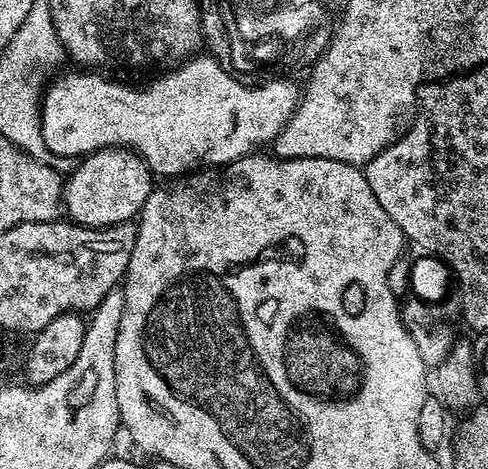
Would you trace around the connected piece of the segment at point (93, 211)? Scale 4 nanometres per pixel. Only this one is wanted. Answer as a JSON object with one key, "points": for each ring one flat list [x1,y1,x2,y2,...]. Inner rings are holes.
{"points":[[127,147,97,149,87,154,80,163,63,182,62,209,68,212,65,213,67,220,75,224,85,225,88,229,107,229,110,225,131,222,152,194,152,170,138,153]]}

